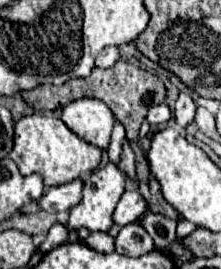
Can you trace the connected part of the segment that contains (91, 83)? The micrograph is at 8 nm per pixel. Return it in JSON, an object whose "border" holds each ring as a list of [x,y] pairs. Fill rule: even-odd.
{"border":[[[118,61],[110,69],[94,69],[90,77],[70,79],[60,87],[56,87],[56,85],[38,85],[36,89],[22,91],[20,95],[24,97],[24,101],[34,111],[46,111],[46,109],[56,111],[56,109],[62,109],[64,105],[68,105],[70,101],[76,101],[76,99],[82,99],[82,97],[96,97],[96,99],[104,101],[112,109],[116,121],[124,125],[126,139],[136,141],[138,139],[138,129],[140,129],[142,121],[146,119],[146,113],[148,113],[150,105],[164,103],[166,89],[164,89],[164,83],[158,77],[148,75],[146,71],[134,67],[134,65],[126,63],[126,61]]]}

